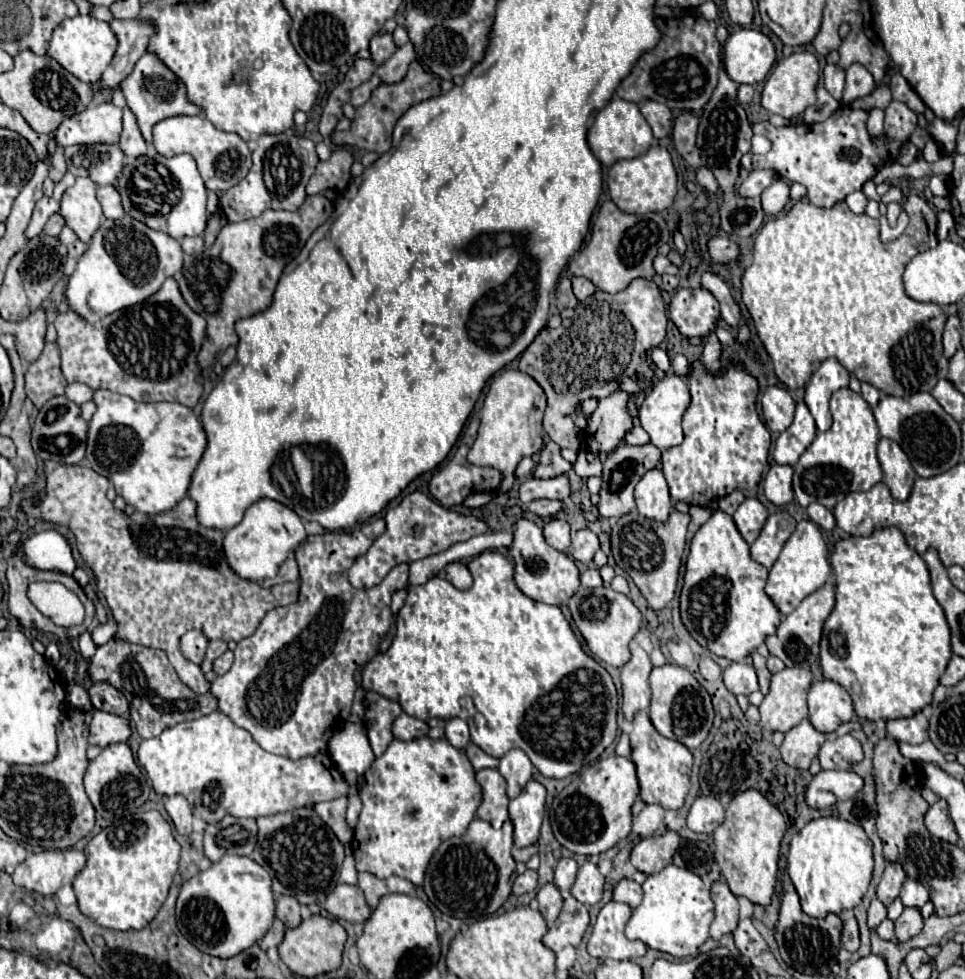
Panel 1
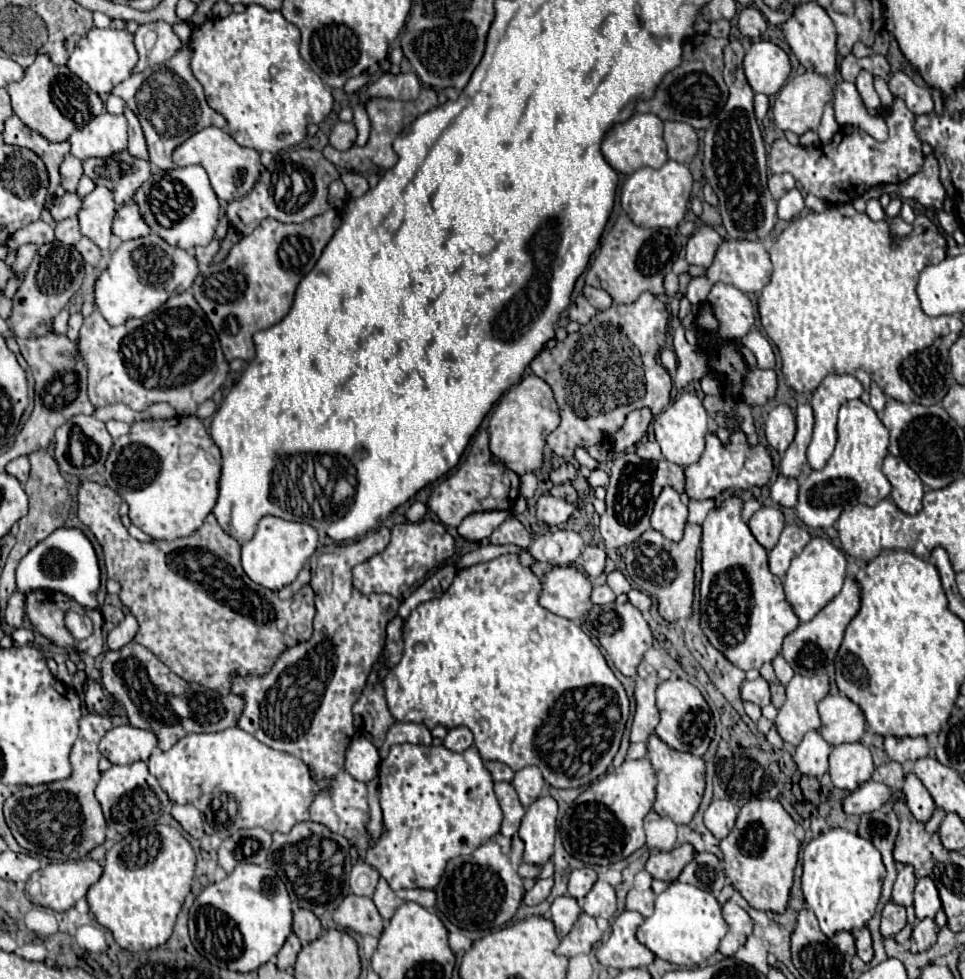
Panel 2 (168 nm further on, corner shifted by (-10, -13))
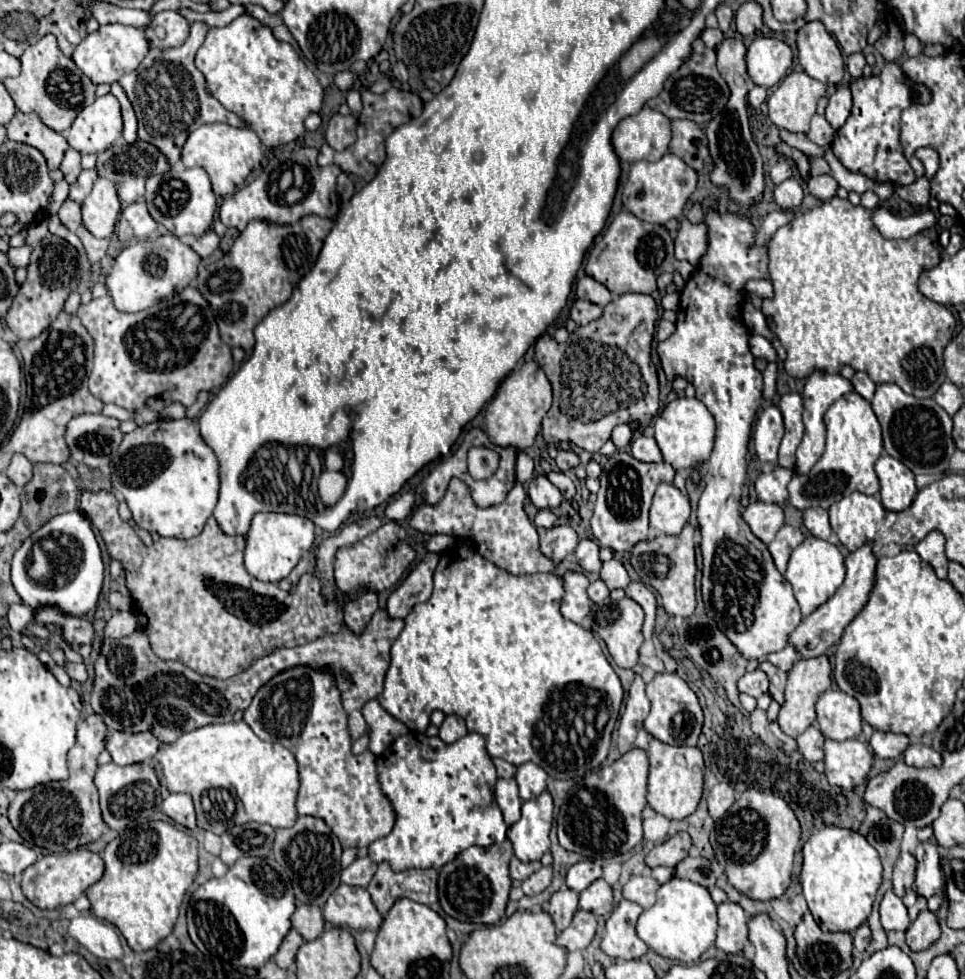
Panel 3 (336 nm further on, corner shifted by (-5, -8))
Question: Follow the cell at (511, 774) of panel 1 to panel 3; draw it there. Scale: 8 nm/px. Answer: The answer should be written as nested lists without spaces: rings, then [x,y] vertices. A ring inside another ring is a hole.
[[[523,763],[517,769],[515,779],[519,783],[519,793],[521,793],[523,801],[537,797],[539,793],[543,793],[547,789],[547,773],[535,763]]]

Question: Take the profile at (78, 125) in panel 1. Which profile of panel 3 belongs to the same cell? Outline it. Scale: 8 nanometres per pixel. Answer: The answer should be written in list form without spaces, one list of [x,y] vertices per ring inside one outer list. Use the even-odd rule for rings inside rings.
[[[107,93],[77,113],[65,137],[81,155],[103,153],[121,137],[121,129],[123,121],[119,101]]]

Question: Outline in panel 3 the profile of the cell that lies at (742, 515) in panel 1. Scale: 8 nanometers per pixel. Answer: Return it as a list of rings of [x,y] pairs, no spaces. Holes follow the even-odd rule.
[[[755,501],[743,511],[743,519],[755,537],[759,537],[763,543],[771,543],[775,533],[781,529],[785,517],[779,505]]]

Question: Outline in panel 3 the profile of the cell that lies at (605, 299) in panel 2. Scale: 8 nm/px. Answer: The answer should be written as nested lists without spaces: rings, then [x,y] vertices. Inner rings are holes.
[[[585,275],[577,281],[577,297],[587,299],[591,303],[597,303],[601,307],[611,303],[611,299],[613,299],[609,289],[605,285],[601,285],[599,281],[595,281],[593,277],[589,277],[589,275]]]

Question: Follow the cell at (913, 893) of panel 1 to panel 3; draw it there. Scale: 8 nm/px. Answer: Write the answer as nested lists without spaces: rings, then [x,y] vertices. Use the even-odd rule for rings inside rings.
[[[923,841],[915,849],[917,857],[917,879],[915,879],[915,891],[917,895],[923,895],[925,899],[941,893],[945,881],[943,881],[943,855],[939,853],[939,847],[933,841]]]

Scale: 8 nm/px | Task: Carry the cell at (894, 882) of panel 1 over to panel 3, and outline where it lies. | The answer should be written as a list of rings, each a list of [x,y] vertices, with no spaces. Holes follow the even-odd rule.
[[[903,851],[895,863],[895,869],[893,869],[893,891],[903,897],[907,889],[913,887],[915,883],[915,867],[917,867],[917,861],[911,853]]]

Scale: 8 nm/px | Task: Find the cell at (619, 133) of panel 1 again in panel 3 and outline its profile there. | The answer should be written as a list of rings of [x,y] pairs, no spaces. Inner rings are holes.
[[[651,107],[625,117],[613,131],[613,147],[621,161],[657,161],[667,153],[671,141],[671,119]]]

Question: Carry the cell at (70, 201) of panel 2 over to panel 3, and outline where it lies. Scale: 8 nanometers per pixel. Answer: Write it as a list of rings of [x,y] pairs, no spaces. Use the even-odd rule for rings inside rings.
[[[83,169],[83,171],[81,171],[81,175],[79,175],[79,179],[77,179],[77,183],[75,183],[75,185],[71,185],[69,199],[73,199],[73,201],[81,203],[81,201],[91,193],[91,189],[93,189],[93,185],[95,185],[97,177],[99,177],[97,169]]]

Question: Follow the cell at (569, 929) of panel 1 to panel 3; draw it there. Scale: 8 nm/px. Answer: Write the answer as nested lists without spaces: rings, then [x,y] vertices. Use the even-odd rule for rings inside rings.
[[[579,909],[571,921],[571,925],[559,933],[557,937],[557,945],[565,947],[567,951],[583,951],[585,947],[589,947],[593,935],[597,929],[597,919],[593,913]]]

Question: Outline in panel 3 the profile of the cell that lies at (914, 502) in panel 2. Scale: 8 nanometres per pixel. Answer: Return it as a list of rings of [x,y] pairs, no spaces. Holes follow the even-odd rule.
[[[883,455],[875,463],[875,473],[881,483],[881,505],[887,511],[903,511],[913,503],[917,487],[909,467],[889,455]]]

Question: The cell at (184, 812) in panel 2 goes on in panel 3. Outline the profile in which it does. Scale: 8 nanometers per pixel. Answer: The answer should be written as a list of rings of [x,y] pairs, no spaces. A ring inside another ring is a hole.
[[[171,793],[165,797],[163,801],[163,813],[169,815],[175,823],[187,827],[187,829],[195,829],[195,809],[193,809],[193,801],[189,795],[185,793]]]

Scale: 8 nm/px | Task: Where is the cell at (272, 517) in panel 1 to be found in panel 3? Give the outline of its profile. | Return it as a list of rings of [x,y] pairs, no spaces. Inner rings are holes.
[[[257,513],[247,533],[245,569],[259,581],[279,583],[299,563],[301,555],[311,549],[315,539],[315,525],[307,517],[289,513]]]

